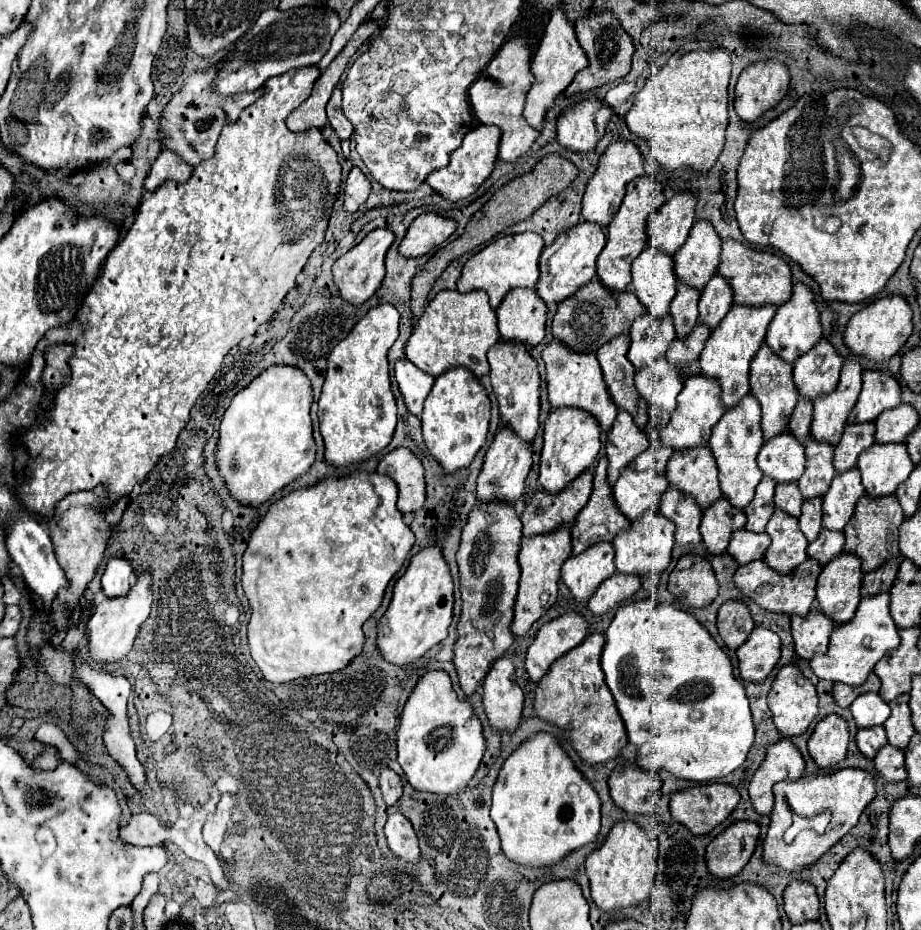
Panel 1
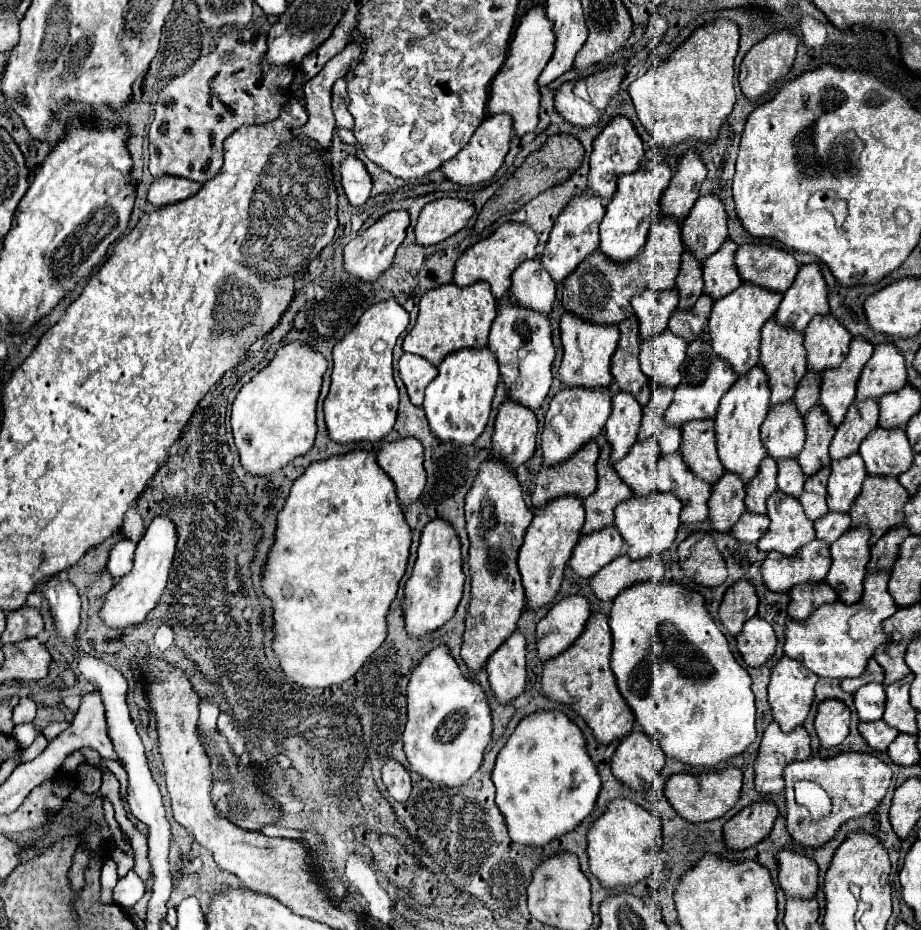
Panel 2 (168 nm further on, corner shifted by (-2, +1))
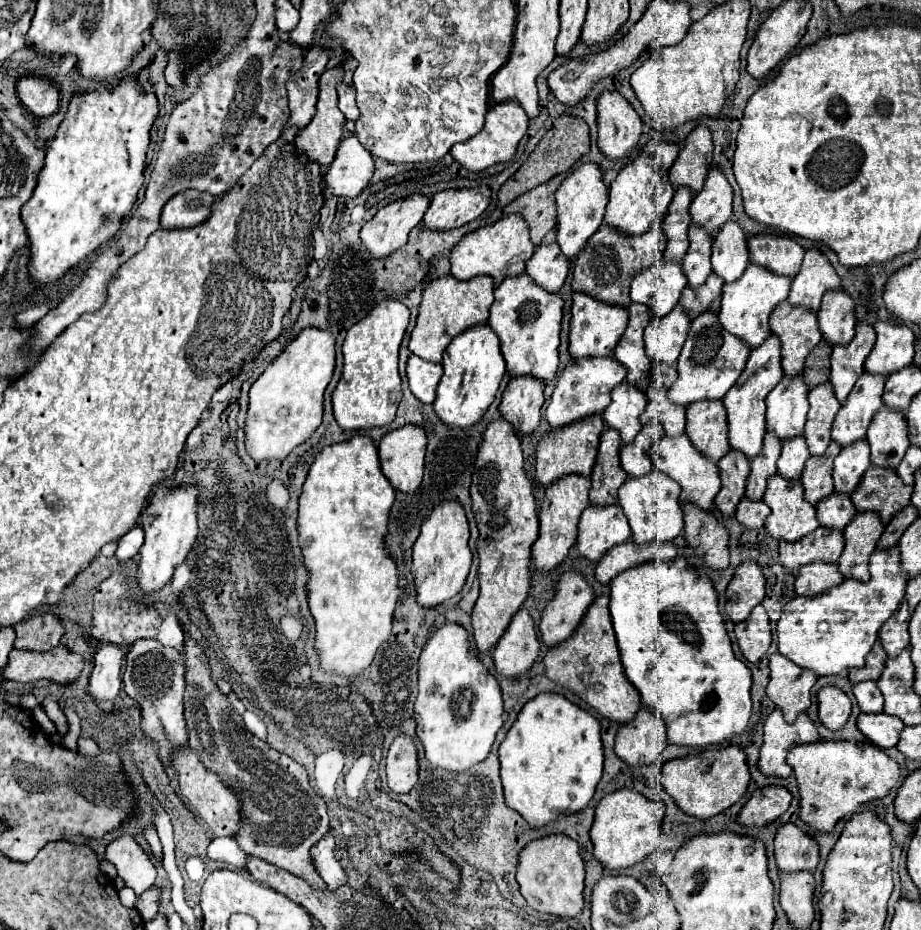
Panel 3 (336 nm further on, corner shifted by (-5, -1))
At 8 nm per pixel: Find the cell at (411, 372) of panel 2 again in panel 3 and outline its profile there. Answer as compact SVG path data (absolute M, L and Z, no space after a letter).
M410 354L408 364L406 364L406 376L410 382L412 394L420 402L432 404L434 396L436 396L436 386L442 376L442 364L432 364L432 362L426 362L426 360Z

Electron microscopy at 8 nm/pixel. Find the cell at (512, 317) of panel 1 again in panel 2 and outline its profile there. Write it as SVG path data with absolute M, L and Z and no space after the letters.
M539 258L525 260L511 276L513 286L509 290L509 296L515 296L519 304L527 304L527 308L539 308L539 312L551 312L551 306L555 302L555 282L549 276L549 272L541 266Z

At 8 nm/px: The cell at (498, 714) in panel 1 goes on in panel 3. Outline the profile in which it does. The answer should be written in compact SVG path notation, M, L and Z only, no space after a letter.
M520 608L492 652L494 666L502 678L516 678L532 668L538 650L540 644L536 638L534 620L524 608Z

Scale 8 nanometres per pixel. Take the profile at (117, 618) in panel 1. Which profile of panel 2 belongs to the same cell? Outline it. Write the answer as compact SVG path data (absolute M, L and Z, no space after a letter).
M155 516L151 520L151 524L147 526L143 538L137 542L131 572L125 574L113 586L113 590L107 594L105 606L101 608L101 618L109 628L127 628L127 626L141 624L145 620L145 616L157 606L159 596L163 594L167 578L169 578L175 550L177 550L175 522L167 516Z

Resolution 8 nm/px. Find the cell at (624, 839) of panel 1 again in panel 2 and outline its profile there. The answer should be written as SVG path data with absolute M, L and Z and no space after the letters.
M615 798L607 804L605 812L593 822L587 832L589 868L607 888L633 886L647 878L653 870L655 854L663 844L661 820L657 814L631 802L629 798Z

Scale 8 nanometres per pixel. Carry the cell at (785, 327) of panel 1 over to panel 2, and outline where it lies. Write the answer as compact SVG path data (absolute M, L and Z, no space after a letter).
M803 264L791 288L783 294L783 302L777 310L777 322L793 320L793 328L805 330L815 314L829 314L827 284L819 264Z

